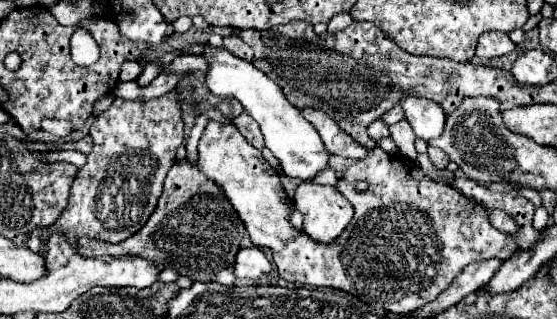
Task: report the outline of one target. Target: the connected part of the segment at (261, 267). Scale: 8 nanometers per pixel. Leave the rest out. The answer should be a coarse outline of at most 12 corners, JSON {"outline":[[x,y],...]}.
{"outline":[[241,249],[235,277],[259,279],[269,273],[263,249]]}

